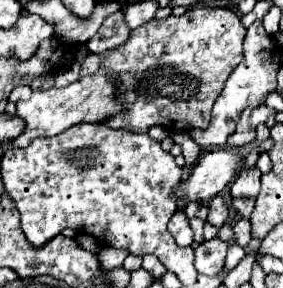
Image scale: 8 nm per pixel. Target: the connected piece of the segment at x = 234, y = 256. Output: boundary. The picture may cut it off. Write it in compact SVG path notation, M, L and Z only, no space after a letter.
M234 244L233 246L229 247L225 262L225 267L228 269L228 271L235 268L235 266L240 262L241 258L243 258L245 255L244 249L239 245Z

